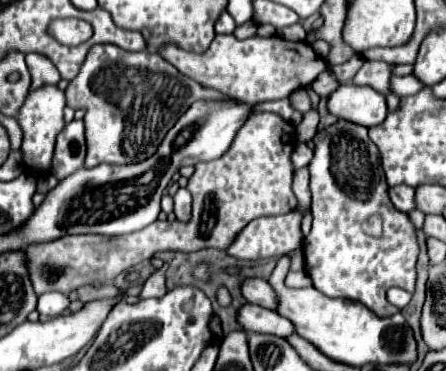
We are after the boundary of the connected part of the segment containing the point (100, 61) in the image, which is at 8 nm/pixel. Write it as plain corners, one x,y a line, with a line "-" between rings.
97,44
89,50
81,72
65,90
67,106
85,110
87,158
85,168
97,164
133,164
153,156
167,130
197,100
231,100
183,76
159,54
127,52
113,44

